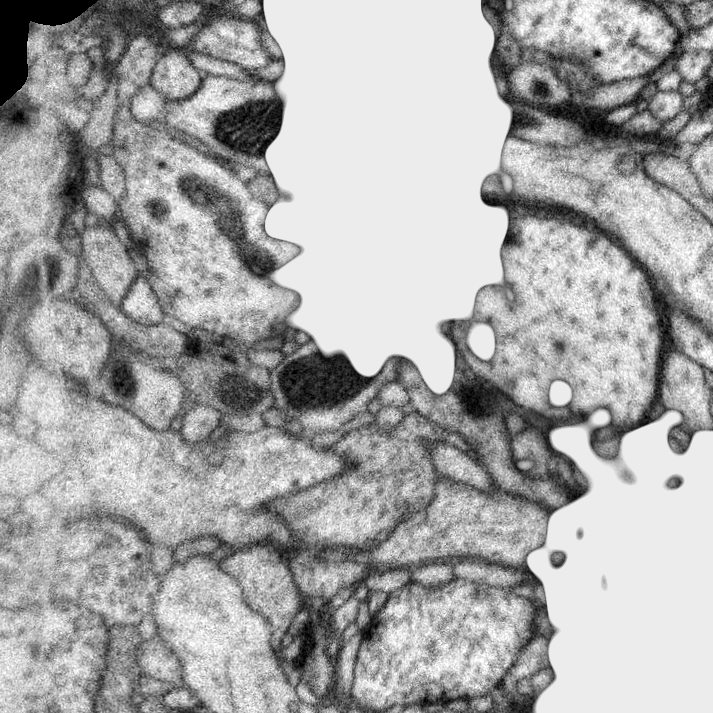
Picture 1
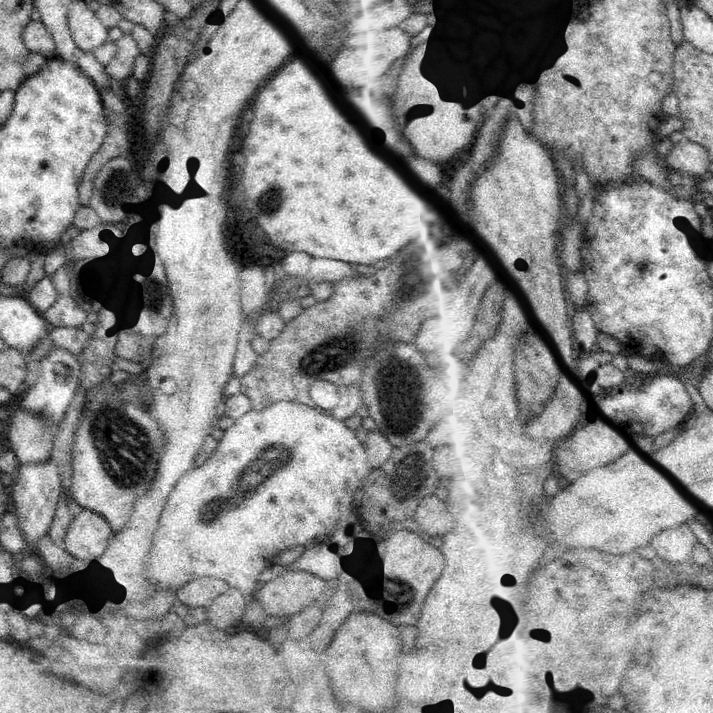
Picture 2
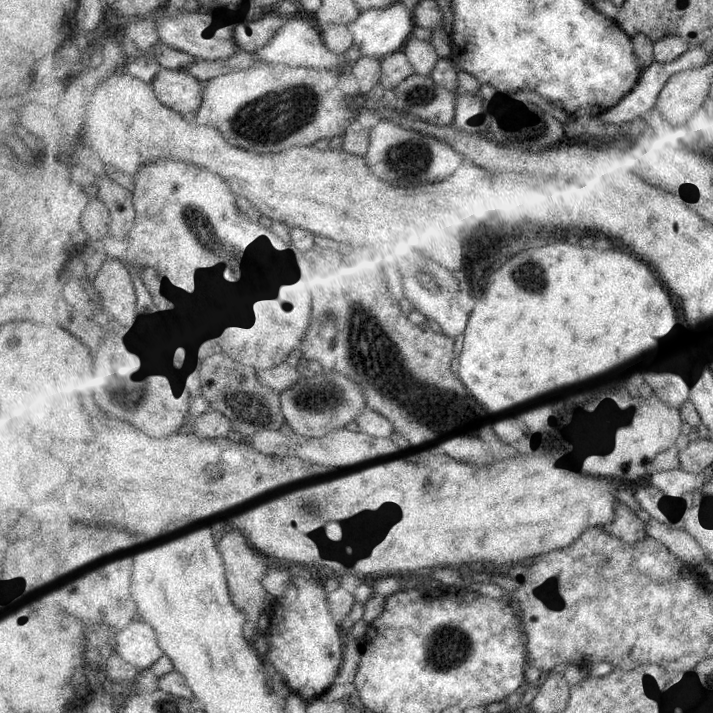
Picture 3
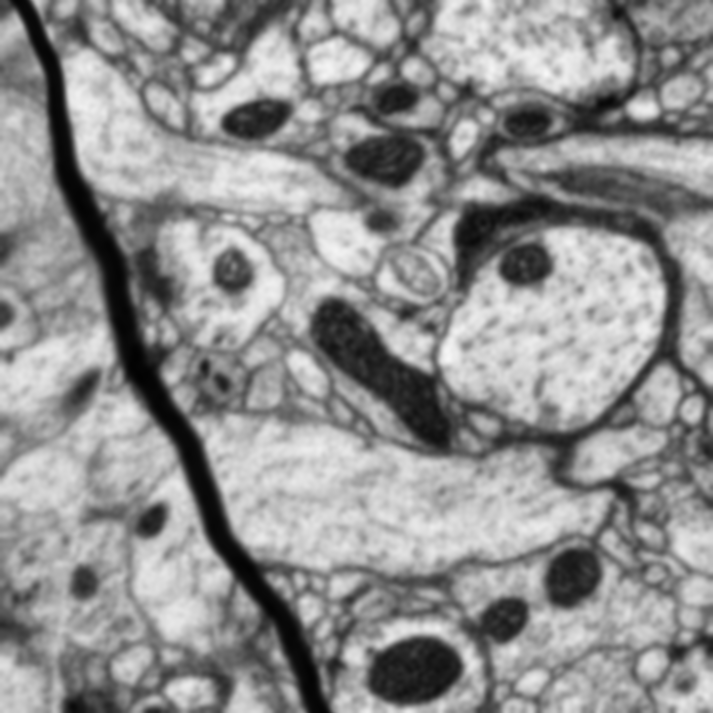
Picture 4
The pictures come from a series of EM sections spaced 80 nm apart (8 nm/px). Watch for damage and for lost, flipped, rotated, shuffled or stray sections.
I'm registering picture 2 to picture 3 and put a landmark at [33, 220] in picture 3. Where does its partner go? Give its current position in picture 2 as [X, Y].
[218, 680]

